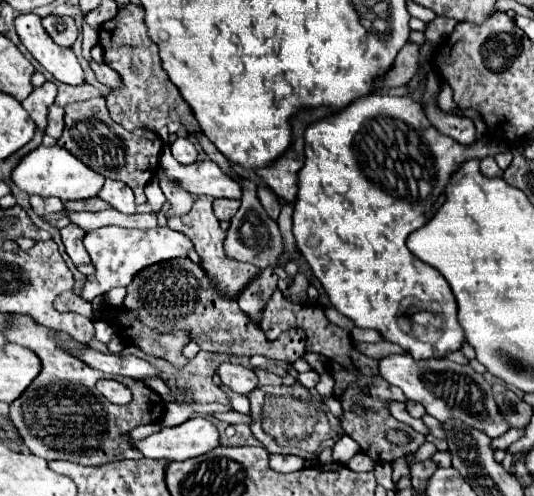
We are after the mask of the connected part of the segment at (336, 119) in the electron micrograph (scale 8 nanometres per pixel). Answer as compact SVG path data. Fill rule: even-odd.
M366 95L350 103L340 113L334 113L325 118L325 121L318 122L309 125L304 133L304 167L298 173L298 193L292 223L296 245L302 257L308 261L312 273L324 285L324 291L328 293L332 305L342 315L350 317L356 327L380 331L386 341L402 345L406 351L410 351L412 357L442 357L448 351L460 349L460 345L464 343L464 333L456 319L456 301L452 289L434 267L420 261L408 251L406 237L434 215L434 207L440 201L440 195L444 193L446 181L450 179L450 171L454 173L454 169L462 161L468 161L472 157L482 159L486 155L498 155L508 147L502 149L502 143L492 135L486 135L474 145L460 145L458 141L438 133L428 123L422 105L410 95ZM408 295L414 295L420 301L438 301L442 305L446 329L442 331L442 337L438 341L418 341L398 327L398 305Z

